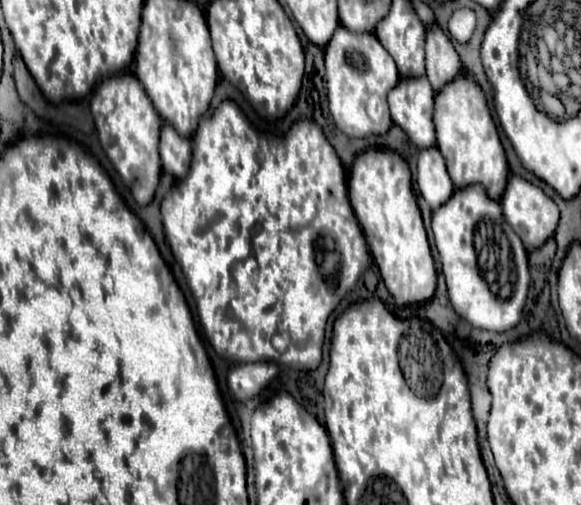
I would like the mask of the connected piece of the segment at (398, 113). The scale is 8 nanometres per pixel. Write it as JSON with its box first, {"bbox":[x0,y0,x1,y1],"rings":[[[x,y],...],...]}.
{"bbox":[389,76,435,146],"rings":[[[427,76],[401,78],[399,84],[389,92],[391,118],[405,130],[409,140],[419,146],[435,146],[433,128],[433,88]]]}

